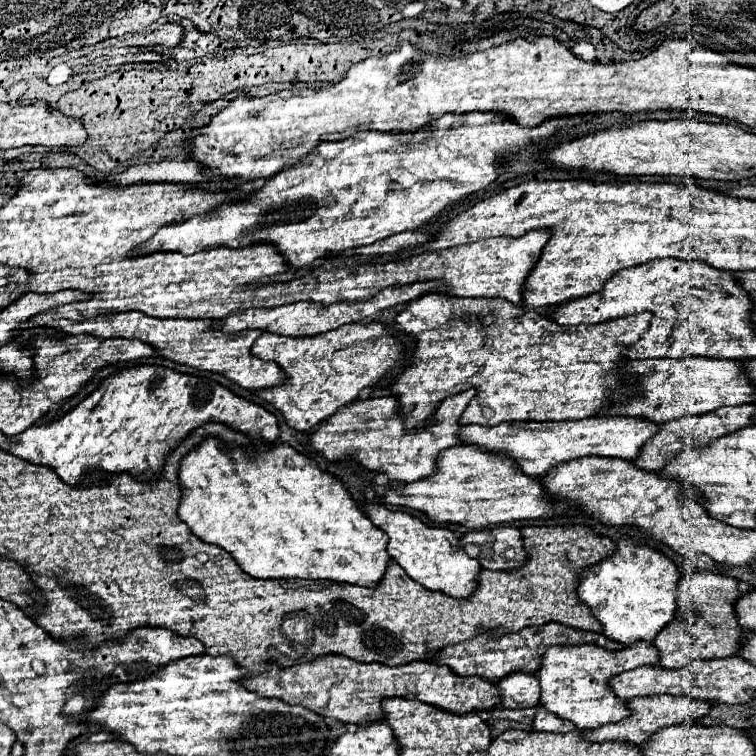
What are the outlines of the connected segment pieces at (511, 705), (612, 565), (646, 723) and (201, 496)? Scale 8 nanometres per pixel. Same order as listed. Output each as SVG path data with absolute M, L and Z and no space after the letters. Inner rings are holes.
M510 673L508 677L500 679L496 683L498 687L498 705L504 707L504 709L526 709L526 707L536 707L538 705L538 679L536 675L530 675L530 673Z
M626 535L616 541L614 553L600 559L598 565L588 565L580 571L576 591L578 601L590 607L592 615L600 621L602 633L628 645L636 639L652 641L674 619L678 577L676 565L666 555Z
M656 695L656 697L634 697L626 701L630 715L618 723L608 723L602 725L598 729L584 729L582 737L586 737L586 741L592 743L602 743L602 741L620 741L620 743L634 743L634 745L642 745L642 741L646 741L646 737L650 737L652 731L658 731L662 727L670 727L676 723L682 723L686 719L698 719L704 717L710 709L710 703L706 701L698 701L698 699L690 699L690 697L672 697L672 695Z
M204 437L200 441L200 445L196 445L192 451L188 451L188 455L182 457L180 469L178 469L178 481L180 481L180 487L182 487L180 505L178 505L178 517L202 541L214 543L214 545L226 549L236 559L236 563L242 567L242 571L246 571L250 577L256 577L256 579L330 579L330 581L338 581L338 583L354 583L354 585L370 587L370 585L378 583L382 579L382 573L386 571L386 563L390 559L388 553L386 553L386 541L388 541L386 533L380 531L358 509L356 501L348 495L346 487L336 477L332 477L330 473L322 471L314 459L298 453L288 443L254 441L252 447L240 447L240 445L232 447L232 445L226 445L220 437Z

